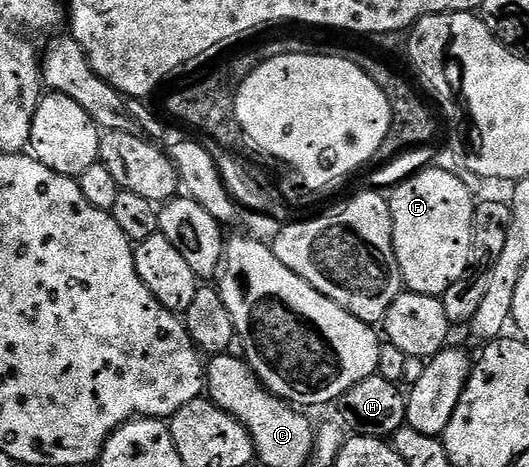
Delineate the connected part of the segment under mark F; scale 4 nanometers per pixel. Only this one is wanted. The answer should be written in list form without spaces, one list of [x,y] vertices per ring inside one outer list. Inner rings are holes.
[[[434,165],[426,171],[405,179],[393,195],[388,196],[391,217],[393,218],[393,248],[399,261],[402,284],[408,290],[424,295],[444,295],[446,289],[455,285],[470,270],[469,263],[473,259],[473,208],[475,199],[467,191],[467,186],[458,177],[444,172]]]

